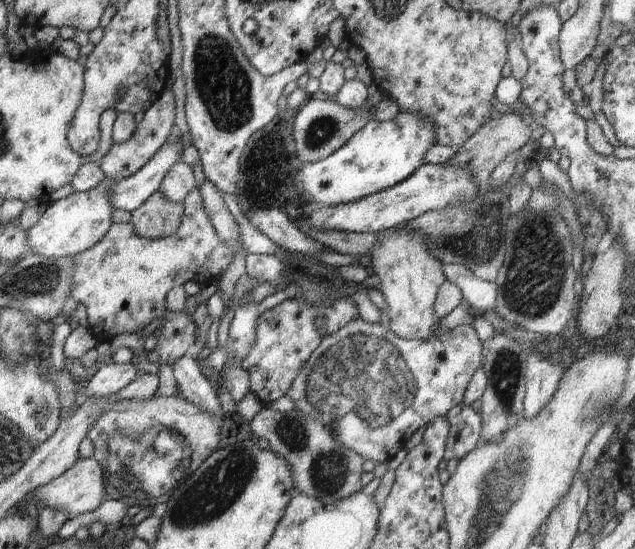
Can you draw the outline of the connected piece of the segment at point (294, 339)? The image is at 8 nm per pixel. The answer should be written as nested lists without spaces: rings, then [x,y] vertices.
[[[336,298],[325,305],[307,305],[299,299],[285,300],[259,315],[257,331],[253,347],[249,349],[247,357],[241,361],[241,367],[249,373],[249,389],[264,404],[273,403],[291,389],[293,379],[303,369],[305,361],[321,343],[317,317],[325,319],[325,333],[333,335],[343,329],[346,323],[357,321],[359,311],[357,305],[349,298]]]

